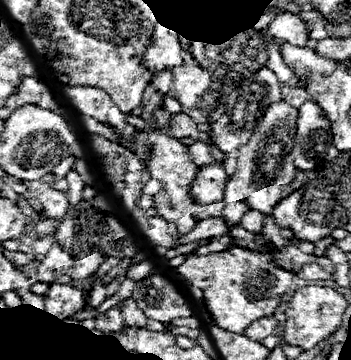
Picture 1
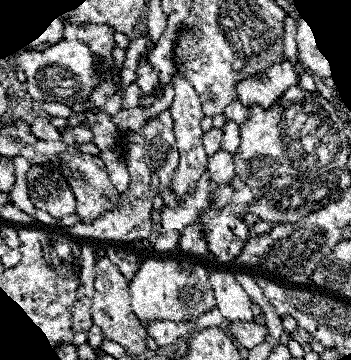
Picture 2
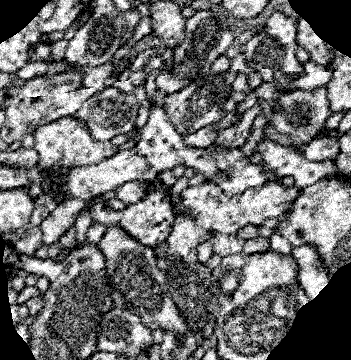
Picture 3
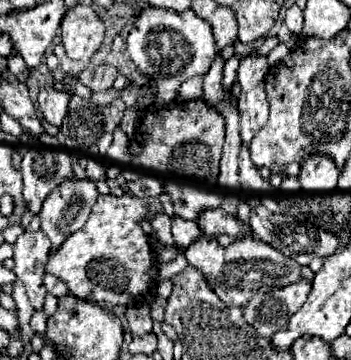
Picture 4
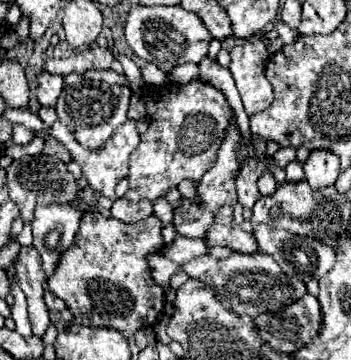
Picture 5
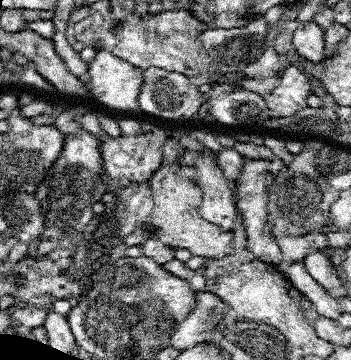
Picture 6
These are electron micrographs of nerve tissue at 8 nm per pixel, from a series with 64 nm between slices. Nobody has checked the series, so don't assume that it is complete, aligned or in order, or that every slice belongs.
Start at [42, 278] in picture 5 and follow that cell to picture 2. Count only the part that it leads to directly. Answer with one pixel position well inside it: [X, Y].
[112, 315]

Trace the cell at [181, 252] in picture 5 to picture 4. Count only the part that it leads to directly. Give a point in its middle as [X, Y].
[184, 232]

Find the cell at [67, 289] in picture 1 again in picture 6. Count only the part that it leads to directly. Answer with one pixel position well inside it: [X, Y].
[308, 39]

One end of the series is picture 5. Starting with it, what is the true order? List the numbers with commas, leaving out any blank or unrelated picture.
5, 4, 1, 2, 3, 6

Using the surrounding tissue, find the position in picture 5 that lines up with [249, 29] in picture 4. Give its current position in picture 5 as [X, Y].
[239, 21]

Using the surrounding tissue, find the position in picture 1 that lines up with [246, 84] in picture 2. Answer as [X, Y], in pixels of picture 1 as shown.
[140, 55]

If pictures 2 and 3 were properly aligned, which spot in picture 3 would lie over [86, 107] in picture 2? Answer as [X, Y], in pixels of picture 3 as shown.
[270, 98]

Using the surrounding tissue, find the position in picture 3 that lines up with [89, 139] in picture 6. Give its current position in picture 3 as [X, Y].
[109, 229]

